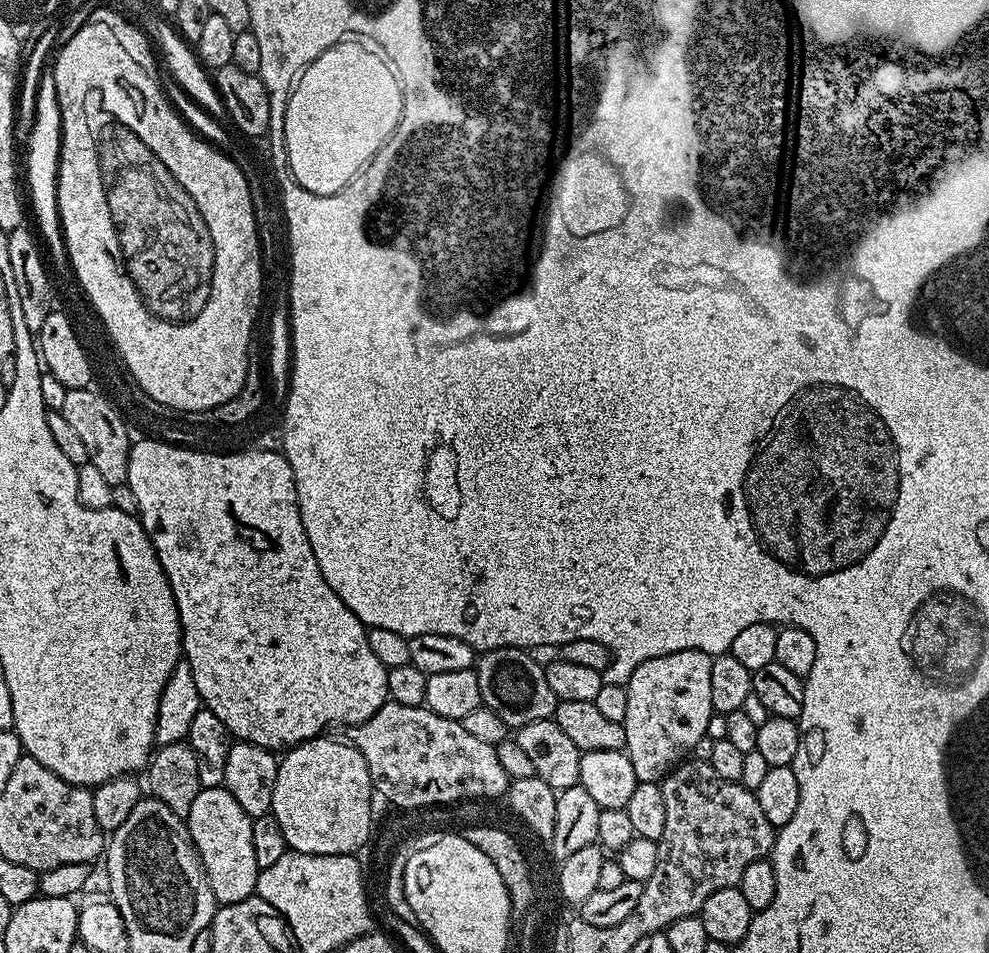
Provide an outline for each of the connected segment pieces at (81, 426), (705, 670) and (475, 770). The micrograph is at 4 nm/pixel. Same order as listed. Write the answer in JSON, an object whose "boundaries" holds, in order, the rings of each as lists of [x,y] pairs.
{"boundaries":[[[[92,386],[70,388],[66,399],[62,401],[60,413],[62,418],[66,418],[66,422],[70,422],[71,428],[86,445],[88,463],[95,466],[105,476],[106,482],[112,485],[125,483],[128,478],[128,459],[134,440],[133,437],[128,437],[129,425],[121,416],[120,411],[112,405],[111,400]]],[[[697,648],[662,654],[639,664],[628,679],[623,751],[630,758],[630,766],[634,766],[637,781],[663,781],[706,736],[707,723],[714,713],[710,696],[712,659]]],[[[386,702],[370,718],[360,724],[345,724],[339,729],[339,739],[352,744],[360,751],[370,770],[373,789],[380,792],[400,810],[421,809],[429,806],[447,806],[463,801],[465,798],[480,796],[503,797],[508,791],[509,779],[506,770],[498,762],[495,747],[471,736],[459,720],[442,718],[426,706],[402,706]]]]}

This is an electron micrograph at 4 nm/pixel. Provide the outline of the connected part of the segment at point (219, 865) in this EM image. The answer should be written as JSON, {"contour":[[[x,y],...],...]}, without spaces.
{"contour":[[[221,786],[219,788],[201,788],[198,798],[194,798],[194,806],[190,806],[190,814],[186,817],[186,823],[188,826],[188,833],[190,838],[194,842],[194,846],[198,850],[200,860],[204,863],[204,869],[208,875],[208,881],[210,882],[210,890],[214,894],[217,905],[223,906],[225,904],[233,904],[234,902],[242,902],[247,896],[253,895],[256,890],[256,877],[258,875],[258,869],[254,862],[254,838],[252,837],[252,822],[253,817],[246,814],[246,810],[242,810],[242,806],[238,806],[238,802],[234,802],[234,794],[230,794],[228,789]]]}

